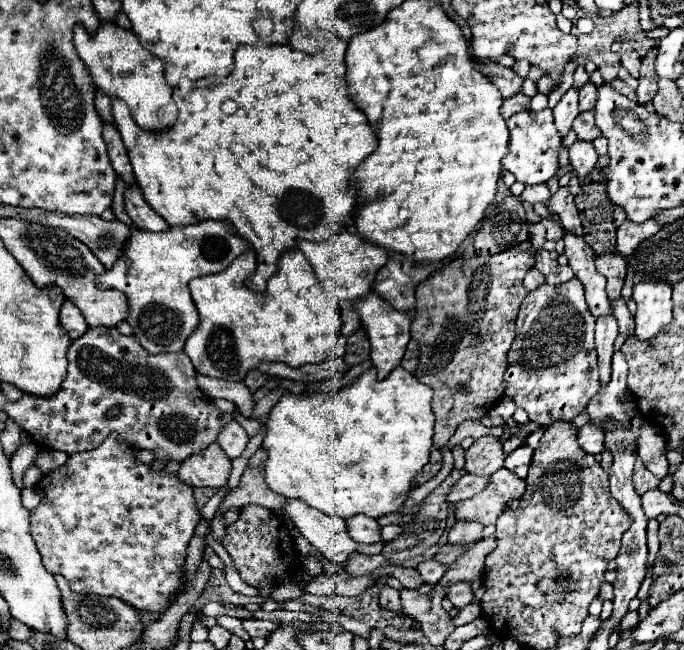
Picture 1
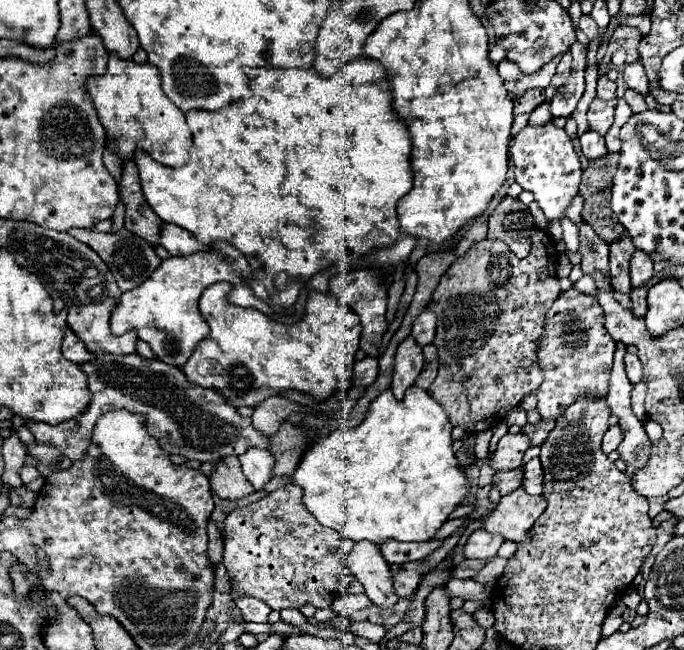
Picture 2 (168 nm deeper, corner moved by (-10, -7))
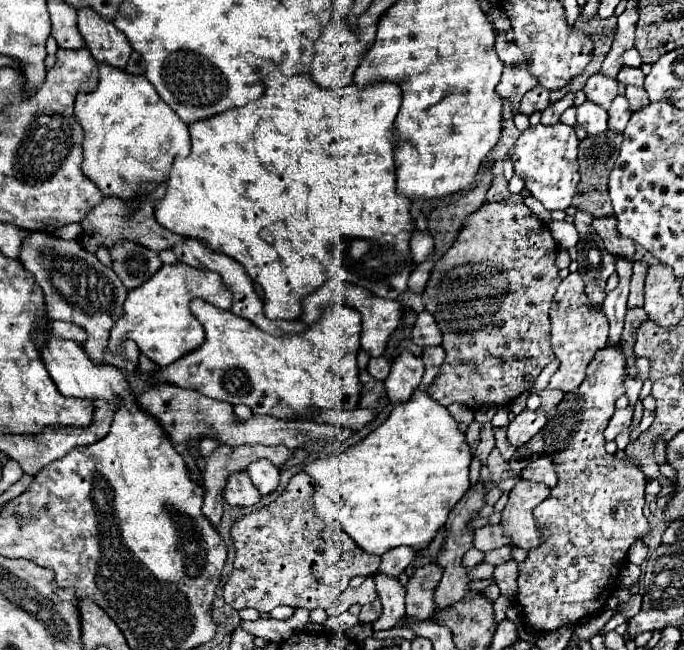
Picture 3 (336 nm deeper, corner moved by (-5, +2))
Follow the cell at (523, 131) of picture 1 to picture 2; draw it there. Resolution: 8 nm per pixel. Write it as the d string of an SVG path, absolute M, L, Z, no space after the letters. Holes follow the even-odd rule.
M553 123L541 127L527 125L515 137L515 143L511 145L509 153L515 163L515 181L525 191L531 191L535 195L535 201L539 203L541 211L549 221L561 221L567 215L567 207L579 195L581 173L583 173L579 155L575 153L573 143L565 133L565 129L559 129Z

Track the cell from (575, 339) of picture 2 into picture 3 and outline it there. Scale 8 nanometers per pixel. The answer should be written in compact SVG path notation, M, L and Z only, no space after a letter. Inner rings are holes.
M574 272L574 274L568 274L560 282L560 286L554 294L554 300L550 306L550 322L552 322L550 344L552 344L554 356L560 362L560 366L552 374L548 386L562 390L562 392L572 392L580 386L590 360L594 360L596 352L602 350L608 342L608 318L606 318L606 314L602 314L602 310L594 310L586 302L582 278Z

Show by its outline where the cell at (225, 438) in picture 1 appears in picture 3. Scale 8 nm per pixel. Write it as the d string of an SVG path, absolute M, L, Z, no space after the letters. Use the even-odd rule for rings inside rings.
M262 458L258 462L252 462L246 468L246 472L252 478L254 486L260 490L260 494L268 494L268 492L276 490L280 472L278 472L278 468L272 462L266 462L266 458Z

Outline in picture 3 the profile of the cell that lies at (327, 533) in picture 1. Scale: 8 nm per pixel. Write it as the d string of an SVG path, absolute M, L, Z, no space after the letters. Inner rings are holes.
M374 574L374 584L378 598L384 606L382 616L374 622L374 630L390 630L406 614L404 610L404 586L398 578L388 578L386 574Z

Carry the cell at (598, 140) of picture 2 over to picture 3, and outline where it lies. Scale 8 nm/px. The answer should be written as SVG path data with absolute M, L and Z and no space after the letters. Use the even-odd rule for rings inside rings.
M584 102L582 106L578 106L578 126L584 126L588 136L596 136L608 130L608 112L602 110L600 106L596 106L594 102Z

